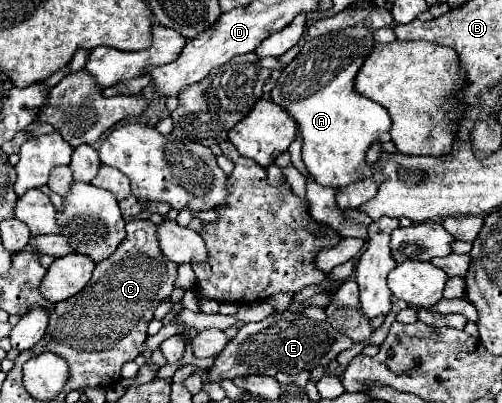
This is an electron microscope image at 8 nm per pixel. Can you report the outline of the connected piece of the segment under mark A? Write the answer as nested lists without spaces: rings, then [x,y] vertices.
[[[347,27],[315,37],[281,71],[271,91],[271,99],[299,123],[303,163],[315,183],[323,187],[339,189],[371,177],[373,167],[367,165],[365,153],[391,127],[387,109],[353,89],[353,79],[375,45],[371,31],[365,27]]]

